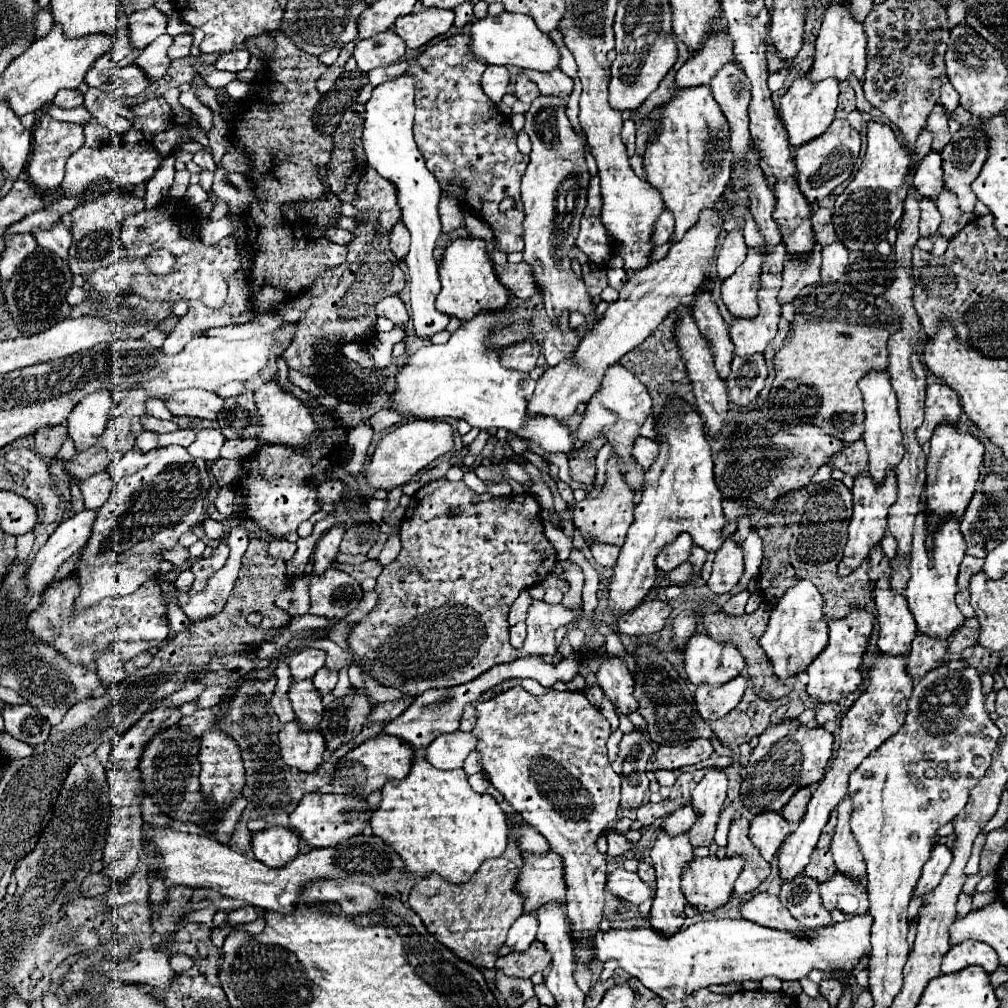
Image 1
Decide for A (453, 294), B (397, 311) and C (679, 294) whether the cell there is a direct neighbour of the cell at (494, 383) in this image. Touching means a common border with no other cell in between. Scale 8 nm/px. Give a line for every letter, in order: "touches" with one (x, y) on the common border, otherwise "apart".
A: touches (484, 310)
B: apart
C: touches (539, 415)

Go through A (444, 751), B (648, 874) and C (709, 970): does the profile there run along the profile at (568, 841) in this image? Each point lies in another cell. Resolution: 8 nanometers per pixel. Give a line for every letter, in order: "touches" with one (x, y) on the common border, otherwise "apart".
A: touches (475, 738)
B: apart
C: touches (592, 945)

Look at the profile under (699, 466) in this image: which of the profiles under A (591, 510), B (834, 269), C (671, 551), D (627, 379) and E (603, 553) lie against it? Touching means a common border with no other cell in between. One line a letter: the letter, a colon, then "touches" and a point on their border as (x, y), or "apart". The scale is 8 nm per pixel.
A: touches (632, 522)
B: apart
C: touches (671, 543)
D: touches (643, 482)
E: touches (617, 557)

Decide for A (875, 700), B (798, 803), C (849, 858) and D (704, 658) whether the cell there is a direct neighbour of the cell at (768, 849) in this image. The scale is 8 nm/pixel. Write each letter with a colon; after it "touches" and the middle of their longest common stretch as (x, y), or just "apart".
A: touches (786, 838)
B: touches (786, 819)
C: apart
D: apart

